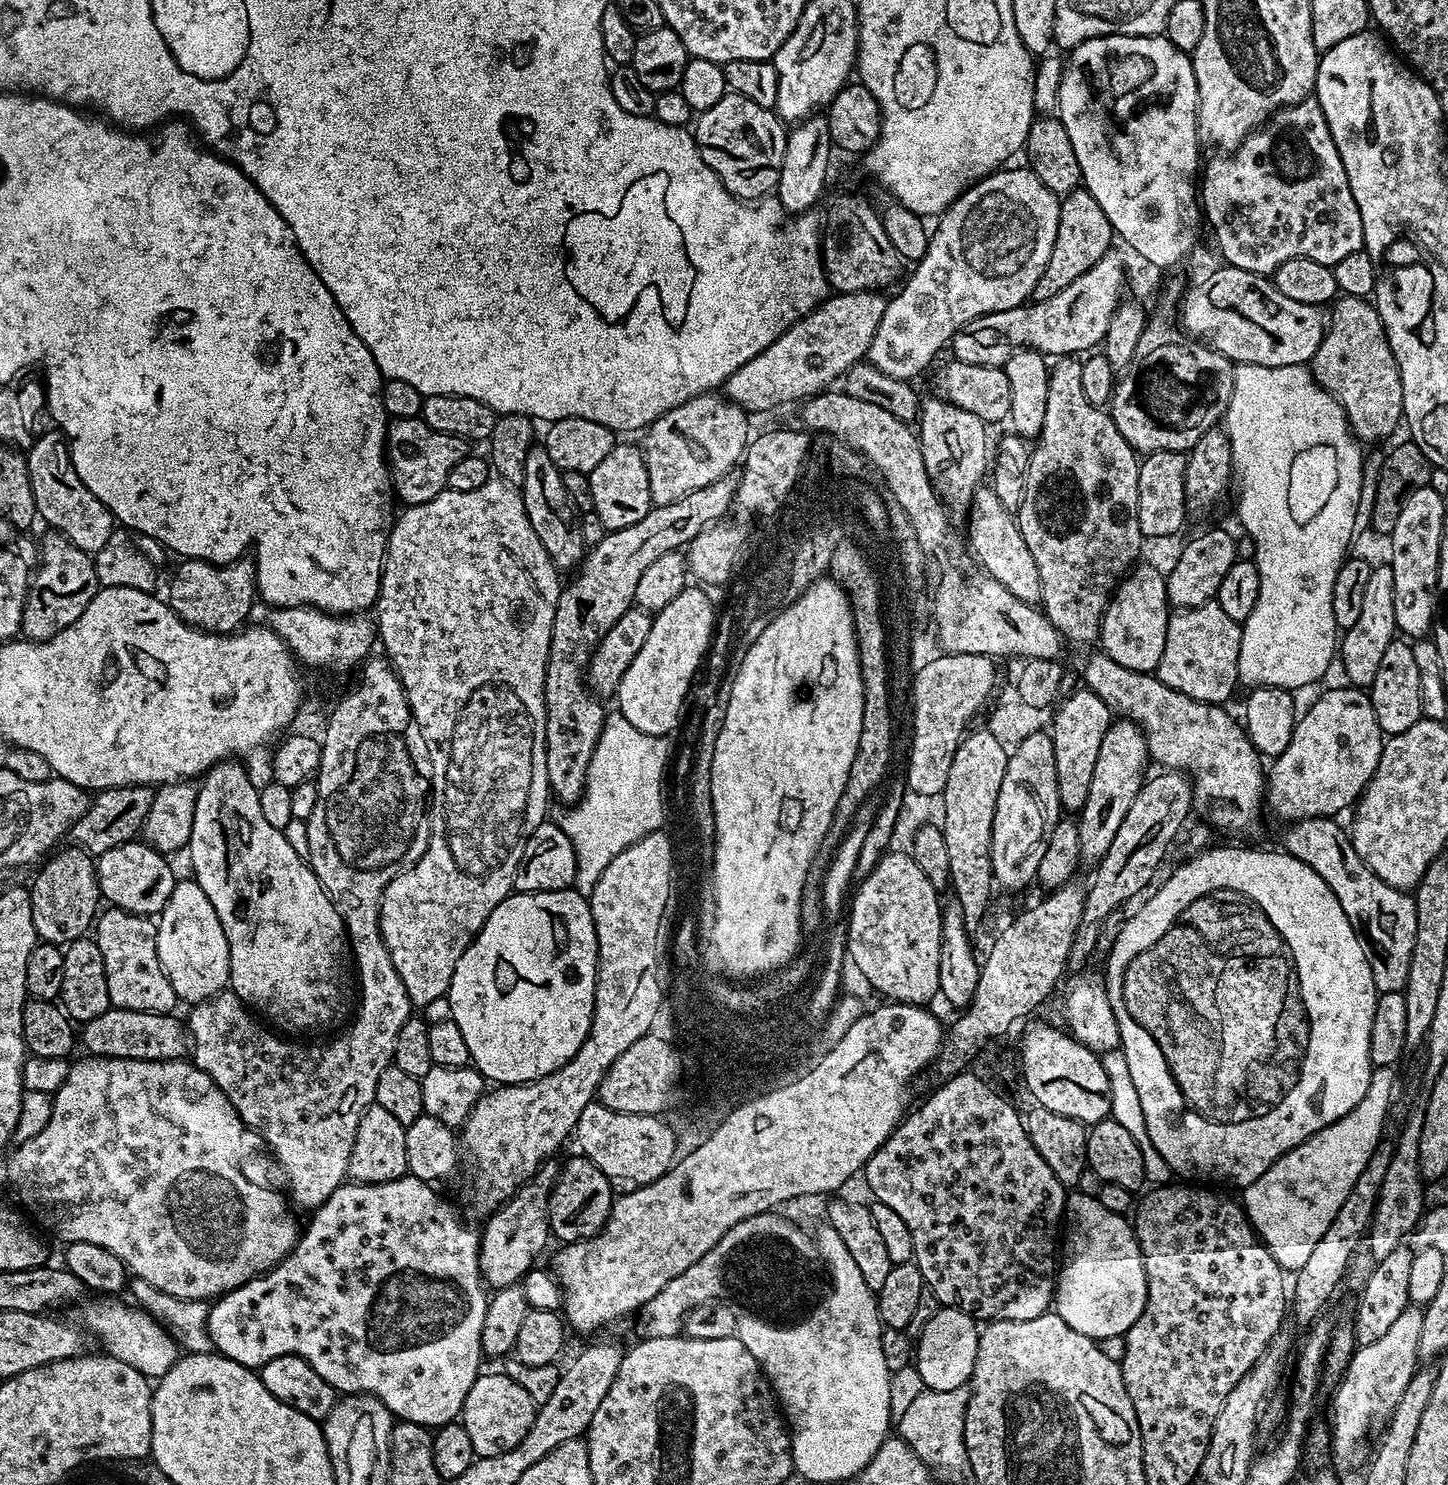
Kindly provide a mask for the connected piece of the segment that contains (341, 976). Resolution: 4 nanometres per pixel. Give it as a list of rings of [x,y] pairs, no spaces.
[[[229,758],[203,773],[196,790],[194,820],[186,849],[192,863],[191,875],[206,890],[206,898],[210,898],[210,906],[214,906],[214,914],[218,914],[226,934],[231,991],[269,1025],[285,1028],[280,1029],[285,1033],[296,1034],[292,1032],[312,1027],[339,1029],[354,1012],[354,972],[350,967],[348,932],[307,859],[290,846],[281,829],[262,818],[260,788],[252,785],[247,770],[240,764],[243,763],[239,759]]]

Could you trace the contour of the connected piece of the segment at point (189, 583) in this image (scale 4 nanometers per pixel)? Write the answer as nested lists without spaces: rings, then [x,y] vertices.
[[[189,558],[181,559],[179,563],[168,584],[166,603],[177,612],[181,620],[205,630],[232,630],[238,626],[235,624],[245,621],[253,601],[232,600],[232,592],[220,573],[223,571],[217,565],[209,564],[207,560]]]

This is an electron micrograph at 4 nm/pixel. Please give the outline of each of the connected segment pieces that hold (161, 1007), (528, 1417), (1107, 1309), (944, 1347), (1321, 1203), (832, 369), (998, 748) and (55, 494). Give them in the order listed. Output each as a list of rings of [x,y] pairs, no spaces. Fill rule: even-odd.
[[[105,907],[94,921],[94,939],[98,950],[102,950],[106,966],[106,990],[111,1007],[165,1014],[171,1013],[172,1007],[177,1007],[174,986],[170,986],[158,962],[156,926],[149,917],[122,908]]]
[[[499,1371],[496,1372],[490,1373],[489,1376],[487,1374],[477,1376],[474,1386],[470,1386],[470,1394],[466,1394],[462,1423],[466,1434],[470,1434],[470,1446],[474,1446],[477,1457],[501,1456],[514,1450],[514,1446],[518,1446],[518,1442],[522,1442],[522,1438],[526,1438],[526,1430],[530,1430],[536,1417],[538,1405],[530,1398],[530,1394],[526,1394],[526,1390],[522,1390],[522,1386],[518,1382],[514,1382]]]
[[[1079,1190],[1067,1193],[1064,1201],[1064,1219],[1066,1231],[1062,1236],[1062,1263],[1058,1268],[1058,1287],[1054,1297],[1054,1311],[1057,1316],[1094,1341],[1105,1340],[1111,1336],[1123,1336],[1138,1322],[1142,1310],[1148,1301],[1148,1283],[1146,1266],[1142,1258],[1140,1243],[1136,1241],[1136,1230],[1131,1223],[1127,1224],[1124,1216],[1114,1214],[1102,1206],[1095,1196]]]
[[[944,1308],[926,1322],[914,1344],[914,1365],[930,1390],[958,1390],[971,1381],[978,1358],[981,1329],[970,1314]]]
[[[1372,1068],[1370,1074],[1370,1086],[1366,1086],[1366,1098],[1350,1110],[1338,1122],[1334,1122],[1325,1128],[1319,1128],[1313,1136],[1306,1138],[1296,1148],[1291,1148],[1282,1158],[1278,1158],[1262,1174],[1262,1178],[1251,1181],[1244,1192],[1242,1207],[1249,1223],[1255,1228],[1256,1235],[1263,1241],[1265,1247],[1272,1252],[1274,1261],[1283,1268],[1285,1273],[1295,1274],[1302,1266],[1306,1266],[1306,1261],[1310,1259],[1310,1254],[1314,1251],[1314,1246],[1318,1246],[1318,1241],[1322,1234],[1326,1234],[1326,1226],[1334,1222],[1334,1214],[1338,1214],[1342,1202],[1346,1202],[1346,1194],[1350,1194],[1354,1182],[1358,1182],[1358,1174],[1366,1170],[1366,1162],[1374,1154],[1378,1146],[1381,1135],[1386,1127],[1386,1117],[1394,1103],[1392,1097],[1392,1068]]]
[[[879,291],[875,292],[841,292],[829,295],[823,304],[817,304],[802,319],[794,321],[785,332],[770,346],[763,348],[758,355],[750,358],[746,366],[738,366],[734,374],[725,380],[722,392],[733,404],[749,414],[768,412],[771,408],[780,408],[794,400],[803,401],[841,379],[855,364],[867,357],[868,347],[874,338],[874,330],[878,330],[878,322],[882,322],[882,314],[886,310],[888,300]]]
[[[987,730],[969,731],[961,740],[950,766],[942,793],[944,820],[942,827],[946,850],[950,855],[950,886],[963,910],[964,925],[969,935],[977,935],[980,921],[988,908],[994,889],[990,842],[993,840],[994,807],[1005,777],[1009,751]]]
[[[53,430],[53,432],[46,433],[45,436],[37,435],[32,441],[32,447],[27,449],[26,455],[28,473],[30,474],[30,490],[34,490],[37,517],[41,521],[44,519],[52,527],[49,529],[53,533],[62,535],[70,542],[74,542],[74,546],[78,546],[78,550],[89,554],[102,550],[102,546],[106,546],[112,539],[114,517],[111,510],[97,496],[90,494],[87,484],[82,482],[82,478],[78,478],[72,461],[72,449],[64,433]]]

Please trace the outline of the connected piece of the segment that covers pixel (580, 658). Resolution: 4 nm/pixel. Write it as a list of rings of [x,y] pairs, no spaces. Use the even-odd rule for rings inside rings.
[[[729,474],[710,482],[710,486],[696,488],[690,494],[678,498],[669,504],[658,504],[649,510],[646,518],[634,522],[634,526],[626,526],[622,530],[608,532],[602,542],[591,545],[590,551],[585,555],[579,565],[576,577],[563,585],[558,606],[554,610],[554,626],[550,630],[550,648],[548,650],[548,665],[544,679],[544,706],[546,710],[546,728],[544,741],[546,742],[546,774],[551,795],[556,796],[571,806],[584,794],[584,783],[590,766],[590,758],[594,754],[594,746],[602,734],[606,708],[597,699],[586,683],[586,669],[592,660],[592,651],[598,642],[626,614],[634,604],[634,590],[642,578],[642,570],[648,569],[662,554],[683,549],[696,537],[703,528],[723,521],[728,507],[733,507],[736,499],[736,486],[738,480],[735,475]]]

